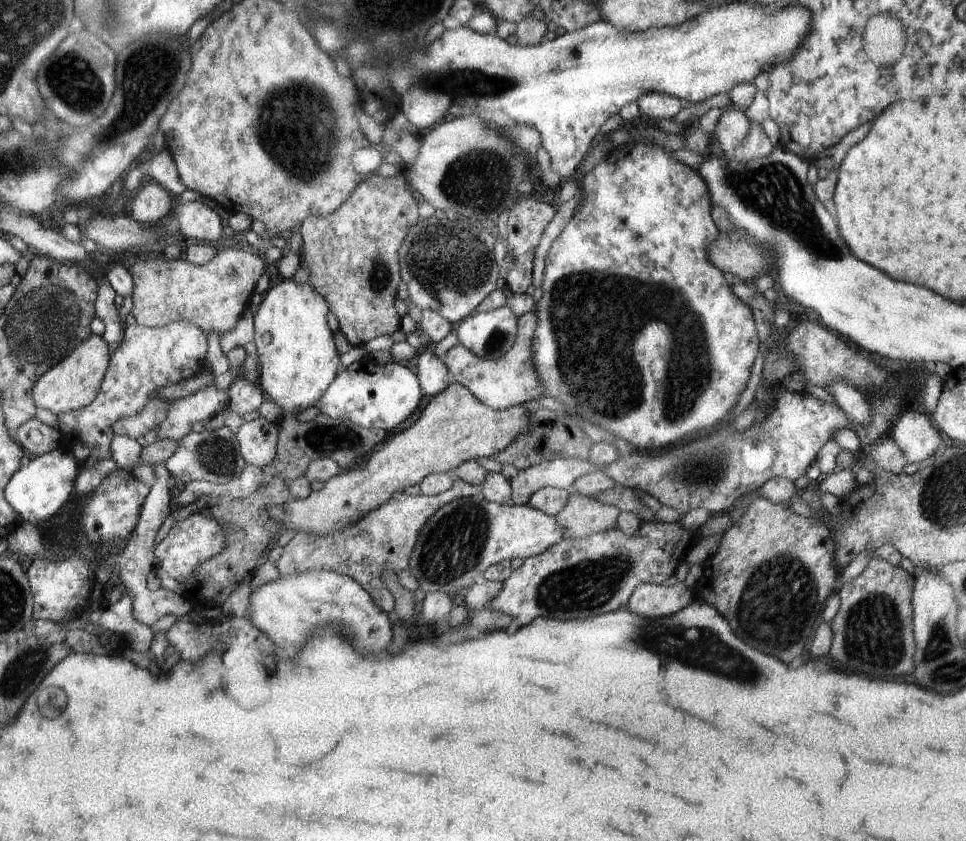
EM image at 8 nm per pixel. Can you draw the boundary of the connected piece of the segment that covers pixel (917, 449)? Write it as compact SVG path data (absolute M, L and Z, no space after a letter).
M915 411L900 413L890 427L890 436L910 464L932 461L938 446L946 440L940 437L930 416Z

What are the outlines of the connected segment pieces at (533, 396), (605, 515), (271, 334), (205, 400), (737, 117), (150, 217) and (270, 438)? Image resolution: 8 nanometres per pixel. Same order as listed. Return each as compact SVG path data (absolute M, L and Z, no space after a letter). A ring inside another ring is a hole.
M534 310L518 317L516 340L514 340L514 344L512 344L512 348L508 350L506 356L502 356L500 360L478 358L459 343L449 349L442 359L452 376L452 381L468 388L482 404L498 410L520 406L525 402L538 400L540 397L546 396L542 380L538 378L538 372L534 368L532 340L534 340L536 324L538 324L538 316L536 316Z
M578 493L569 495L566 506L555 518L564 530L565 538L578 540L594 533L614 530L617 528L620 513L619 508Z
M293 279L282 280L264 292L263 301L254 315L254 344L258 355L260 378L257 385L266 399L274 402L284 416L295 416L312 408L324 396L328 386L342 367L340 354L334 345L334 334L328 327L328 302L307 283L297 283Z
M213 383L186 398L169 401L168 416L155 428L155 440L184 438L192 433L194 423L204 424L208 419L228 409L227 400L227 391L220 392Z
M734 108L722 112L713 131L726 153L733 153L746 140L750 128L751 122L744 111Z
M148 184L134 198L131 212L132 218L140 223L157 223L172 210L172 198L160 184Z
M252 415L240 424L236 438L246 464L264 468L274 460L278 448L278 429L278 423L269 422L261 415Z

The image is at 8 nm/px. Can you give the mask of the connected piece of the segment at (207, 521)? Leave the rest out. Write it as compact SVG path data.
M194 512L188 518L174 522L166 537L154 548L154 554L158 558L154 569L157 571L158 578L161 580L165 573L178 582L192 578L196 566L217 557L224 550L224 542L226 542L224 526L216 522L212 516L208 516L206 512Z

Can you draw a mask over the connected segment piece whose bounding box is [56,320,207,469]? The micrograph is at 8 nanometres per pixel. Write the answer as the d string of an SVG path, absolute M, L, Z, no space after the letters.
M178 320L178 322L170 322L170 324L161 327L146 327L138 323L135 325L124 324L123 327L122 342L113 347L109 360L110 366L94 402L86 405L83 409L56 416L59 424L57 431L60 433L58 448L64 448L66 452L70 452L74 456L74 460L77 460L77 456L80 455L78 461L81 469L92 468L92 466L100 464L102 460L112 459L111 442L114 438L114 424L118 420L132 418L132 416L140 414L146 408L146 404L150 404L150 400L154 400L153 393L157 391L157 388L172 386L186 378L198 376L203 372L206 364L207 336L196 324Z

